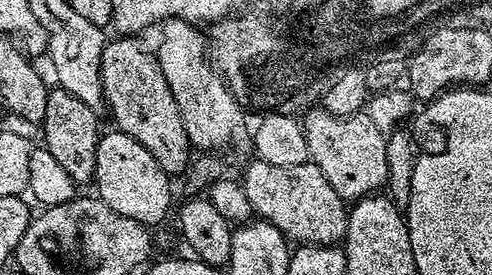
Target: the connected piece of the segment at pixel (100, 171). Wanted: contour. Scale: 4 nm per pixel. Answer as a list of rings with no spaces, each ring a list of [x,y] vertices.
[[[110,128],[98,140],[98,167],[94,173],[93,185],[98,186],[97,197],[102,199],[112,212],[120,212],[120,216],[128,216],[128,220],[136,220],[148,228],[154,228],[157,222],[166,218],[170,210],[171,175],[160,168],[156,156],[144,148],[132,136],[123,130]]]

